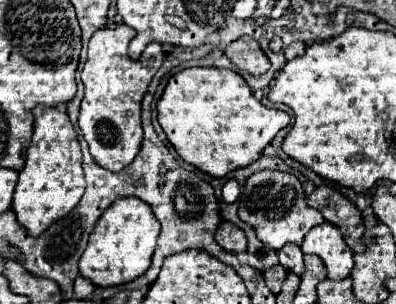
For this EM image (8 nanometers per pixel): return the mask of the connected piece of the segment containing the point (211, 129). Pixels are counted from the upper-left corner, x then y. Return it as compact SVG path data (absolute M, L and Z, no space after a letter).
M191 67L175 73L157 101L157 111L177 155L213 177L225 177L257 161L279 129L289 125L289 115L257 101L237 71L219 67Z

